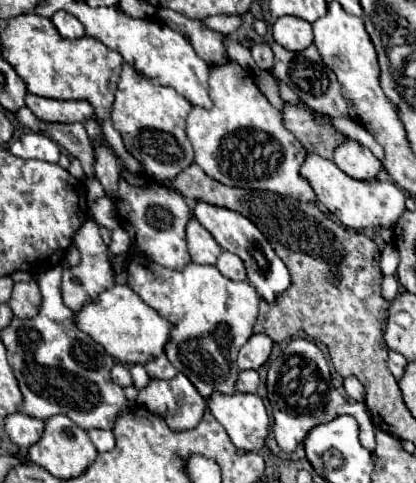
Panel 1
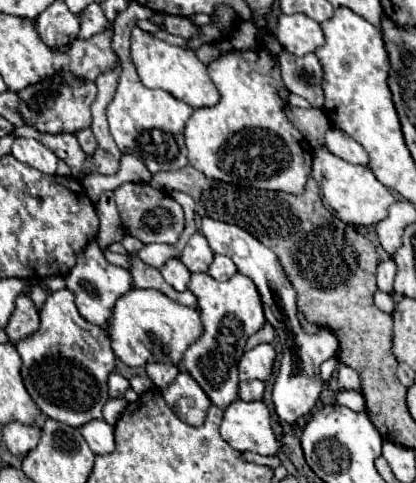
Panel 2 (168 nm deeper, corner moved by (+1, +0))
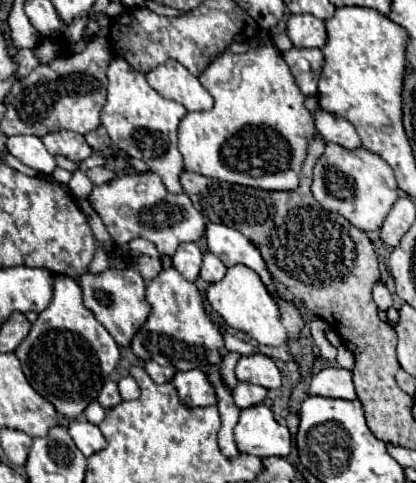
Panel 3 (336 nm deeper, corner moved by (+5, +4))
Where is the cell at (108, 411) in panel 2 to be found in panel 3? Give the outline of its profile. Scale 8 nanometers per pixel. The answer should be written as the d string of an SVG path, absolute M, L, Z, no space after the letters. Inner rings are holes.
M92 401L92 403L84 409L84 419L86 419L88 423L94 423L94 425L100 425L100 421L104 419L104 415L106 415L106 409L100 407L96 401Z

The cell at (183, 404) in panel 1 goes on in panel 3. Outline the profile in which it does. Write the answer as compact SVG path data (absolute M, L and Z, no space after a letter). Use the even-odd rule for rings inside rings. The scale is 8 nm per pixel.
M200 369L192 371L178 371L172 379L178 395L186 407L206 407L216 405L216 391L214 385L208 381L208 375Z

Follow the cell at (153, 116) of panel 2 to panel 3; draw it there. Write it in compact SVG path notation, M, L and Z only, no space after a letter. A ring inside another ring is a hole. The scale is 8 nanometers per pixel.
M112 59L110 65L108 65L108 101L100 113L100 121L102 125L106 127L112 143L116 147L120 147L128 157L138 157L142 161L146 161L150 165L150 171L158 173L164 181L164 185L168 187L168 191L182 191L182 185L178 181L180 173L184 171L182 169L182 155L176 147L178 143L178 123L182 121L182 117L186 115L186 109L184 105L176 103L176 101L170 101L170 99L164 99L160 97L148 83L146 83L146 77L144 73L140 71L134 71L126 61L122 59Z

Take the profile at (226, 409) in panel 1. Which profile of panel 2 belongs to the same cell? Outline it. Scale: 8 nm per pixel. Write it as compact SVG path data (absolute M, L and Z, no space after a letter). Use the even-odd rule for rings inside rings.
M236 399L224 409L224 419L220 425L222 439L238 451L254 451L260 455L276 455L280 451L280 443L272 433L272 417L268 407L262 401L242 401Z

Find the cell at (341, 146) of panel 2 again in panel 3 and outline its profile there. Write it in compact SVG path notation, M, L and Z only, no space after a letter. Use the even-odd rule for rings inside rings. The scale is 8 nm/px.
M318 109L314 113L314 119L316 119L316 129L324 137L324 141L342 145L346 149L360 147L360 137L358 137L356 129L344 117L338 117L338 115L332 115L324 109Z

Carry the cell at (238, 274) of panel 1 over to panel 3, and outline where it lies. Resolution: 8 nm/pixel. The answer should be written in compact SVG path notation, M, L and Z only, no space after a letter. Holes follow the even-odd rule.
M204 251L204 263L200 269L200 279L204 283L218 283L224 275L226 275L224 263L216 255L212 255L210 251Z

